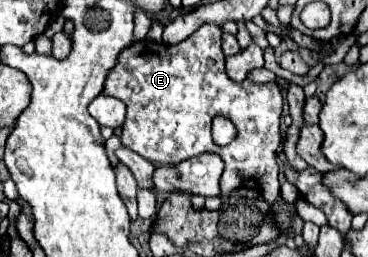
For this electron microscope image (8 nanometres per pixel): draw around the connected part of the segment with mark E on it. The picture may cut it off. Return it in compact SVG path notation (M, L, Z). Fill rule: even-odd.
M205 23L205 27L199 27L189 39L177 43L177 45L167 45L167 43L155 43L155 41L137 41L129 45L121 55L117 57L117 65L113 71L109 71L105 79L103 93L109 97L119 97L127 105L127 117L123 123L121 131L121 141L125 147L137 151L151 163L159 165L175 165L183 159L201 155L205 151L219 153L225 161L225 171L223 171L223 181L221 185L221 199L229 199L229 195L241 187L247 189L257 189L261 197L267 201L279 203L281 193L279 193L279 163L277 163L277 149L283 143L281 133L279 133L279 119L281 119L281 107L283 107L283 97L277 87L277 83L265 83L257 85L249 79L237 83L231 81L225 73L225 55L221 51L221 27L213 27L213 23ZM217 115L225 115L237 129L237 137L221 147L211 141L211 121Z

